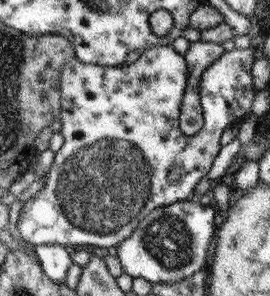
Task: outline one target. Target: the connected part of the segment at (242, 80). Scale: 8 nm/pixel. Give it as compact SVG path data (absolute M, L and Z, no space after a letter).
M168 44L167 46L149 47L147 51L143 51L140 57L130 64L123 64L120 67L103 67L94 64L84 63L78 60L76 56L72 61L64 66L63 79L60 86L62 92L62 114L60 121L62 128L60 132L64 137L63 146L58 149L54 155L54 161L51 164L50 170L47 173L45 185L35 196L23 203L18 221L18 231L23 242L31 243L32 245L94 245L96 247L114 247L122 243L126 238L130 238L134 233L136 226L156 208L182 202L190 193L194 193L198 182L208 174L212 167L213 158L216 157L220 150L220 135L224 133L226 127L232 125L232 113L234 113L234 121L238 117L244 117L248 113L248 107L242 107L242 99L246 97L252 103L252 63L254 63L254 53L252 49L234 48L228 51L224 50L219 61L214 62L210 67L203 71L199 80L198 95L200 96L200 105L203 111L204 124L203 127L194 135L186 136L179 126L178 117L180 117L180 107L182 107L182 98L184 97L184 89L186 89L186 80L188 79L188 67L184 61L184 56L180 55Z

